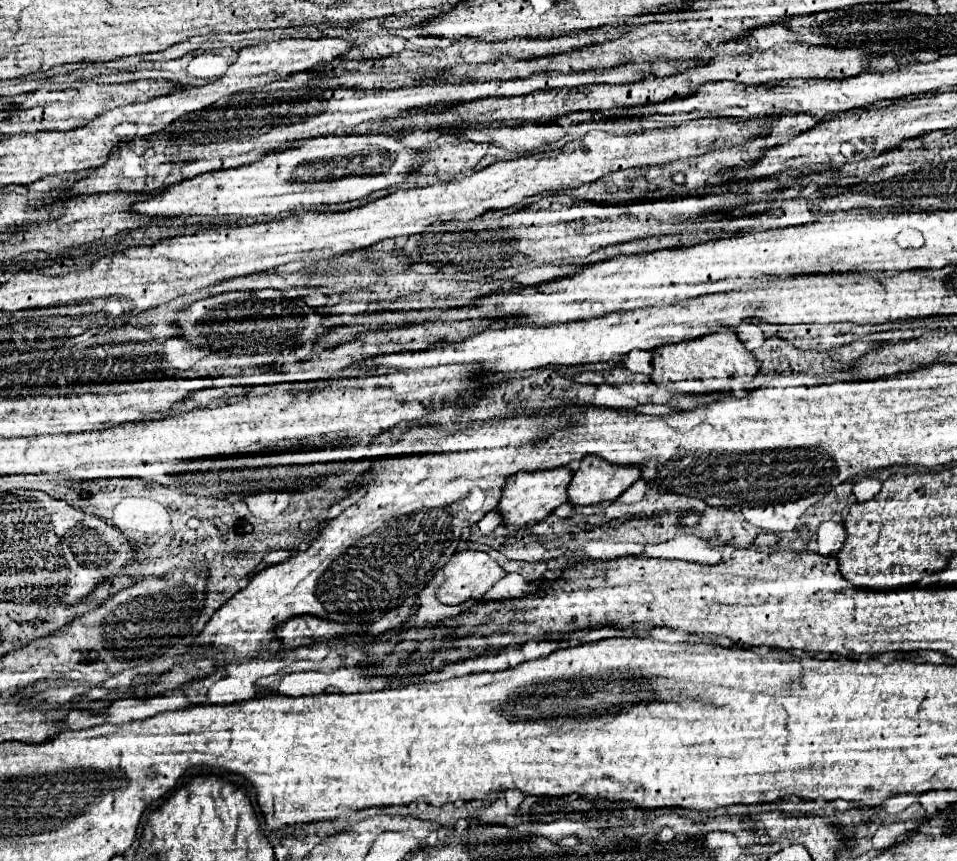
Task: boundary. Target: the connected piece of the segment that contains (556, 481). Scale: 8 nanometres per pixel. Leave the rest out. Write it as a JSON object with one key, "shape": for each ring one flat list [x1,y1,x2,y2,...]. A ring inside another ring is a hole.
{"shape":[[555,468,555,470,539,470,535,474,515,474,505,482,505,488,501,492,501,500,497,504,497,512,501,514,505,526,511,526,515,530,525,528,531,522,539,522,547,518,559,504,567,502,567,482,571,482,571,470]]}

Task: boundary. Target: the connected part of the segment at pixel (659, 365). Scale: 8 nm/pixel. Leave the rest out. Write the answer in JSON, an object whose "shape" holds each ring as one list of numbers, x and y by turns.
{"shape":[[719,328,695,340,683,340,679,344,665,344,651,350,653,372,651,380,673,394,705,394,717,392,717,380,729,376,755,376,757,362,755,356,739,342,731,328]]}

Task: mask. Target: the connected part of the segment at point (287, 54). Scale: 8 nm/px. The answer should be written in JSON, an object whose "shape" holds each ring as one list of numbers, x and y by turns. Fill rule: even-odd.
{"shape":[[285,38,285,40,275,40,275,42,263,42,257,46,247,46,239,50,237,60,229,66,229,96,241,90,251,90,265,86,273,80,285,78,293,72,303,72,311,70,319,62,329,62,341,54,345,54,351,48,351,42,345,42,341,38]]}

